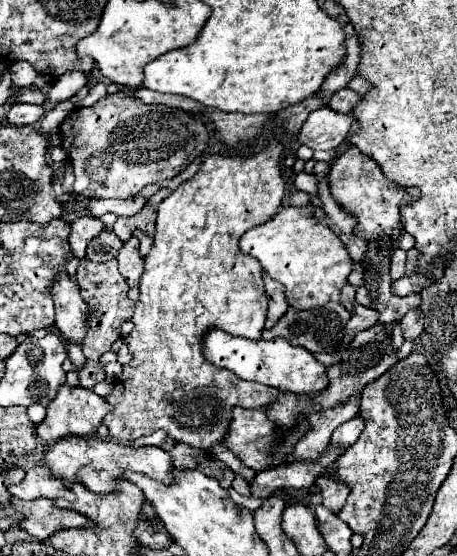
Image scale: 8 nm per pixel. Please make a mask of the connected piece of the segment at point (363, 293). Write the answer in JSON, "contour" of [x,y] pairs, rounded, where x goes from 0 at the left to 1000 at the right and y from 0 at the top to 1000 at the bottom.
{"contour":[[[827,430],[827,433],[805,433],[805,455],[801,466],[792,466],[792,480],[796,480],[796,509],[783,516],[779,523],[779,541],[788,549],[814,552],[832,563],[832,581],[849,585],[862,577],[875,577],[897,556],[919,549],[919,531],[888,531],[888,534],[871,534],[853,523],[858,502],[853,502],[853,462],[858,462],[858,430]]]}

